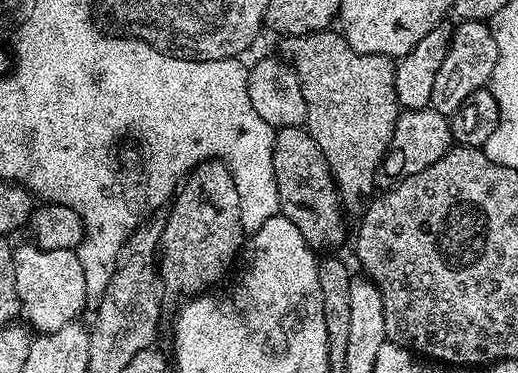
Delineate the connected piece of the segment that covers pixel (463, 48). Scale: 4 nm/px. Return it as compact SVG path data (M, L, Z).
M460 21L452 30L446 59L442 59L442 67L434 78L431 108L438 110L443 117L451 118L467 96L485 88L491 82L494 63L498 63L498 43L494 43L491 28L483 21Z

